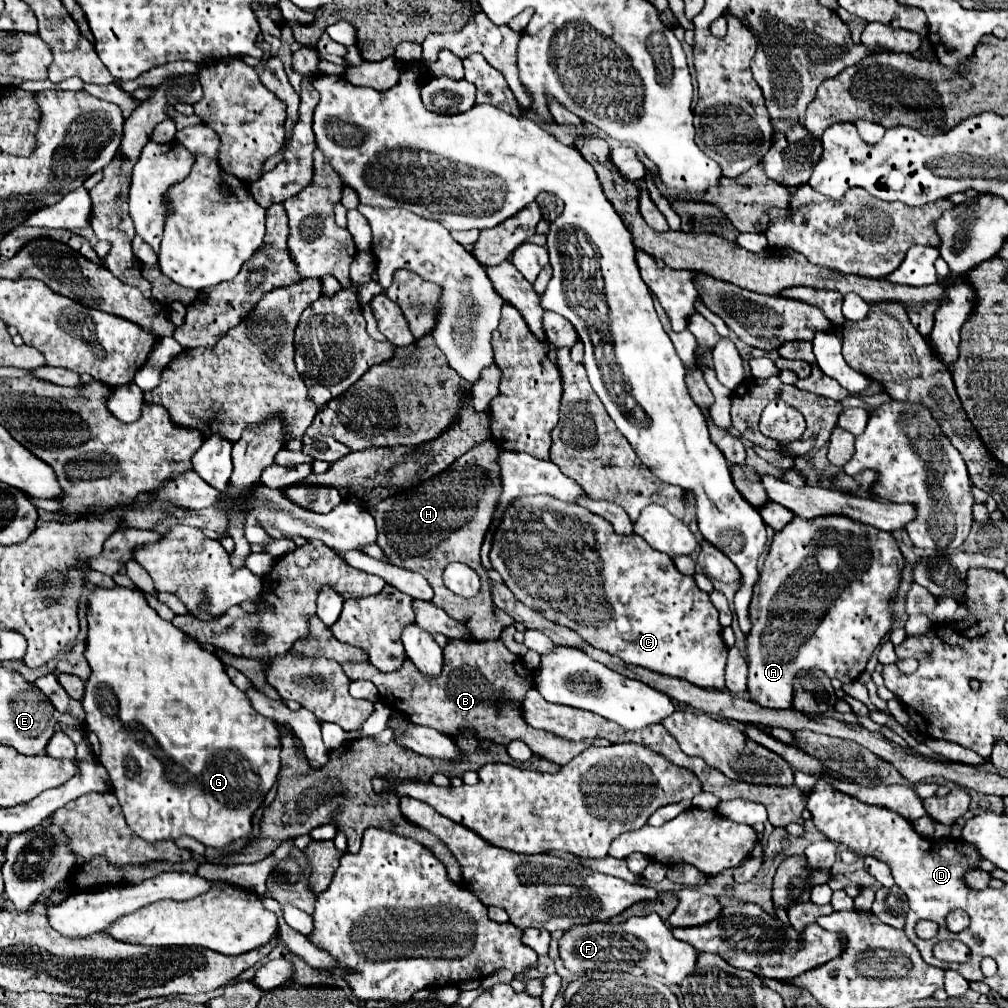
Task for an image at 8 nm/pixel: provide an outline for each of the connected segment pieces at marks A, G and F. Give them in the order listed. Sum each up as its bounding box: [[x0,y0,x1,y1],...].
[[746,514,906,710],[82,586,280,850],[560,914,698,984]]

